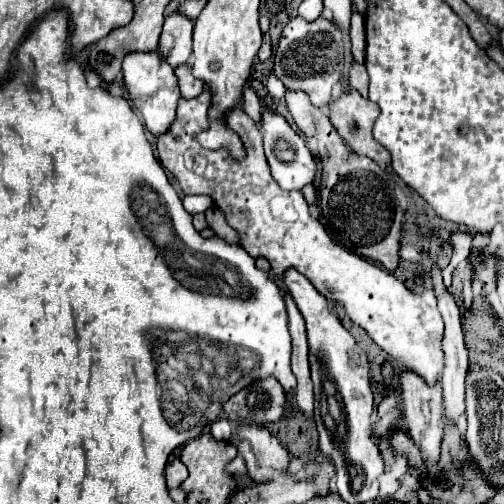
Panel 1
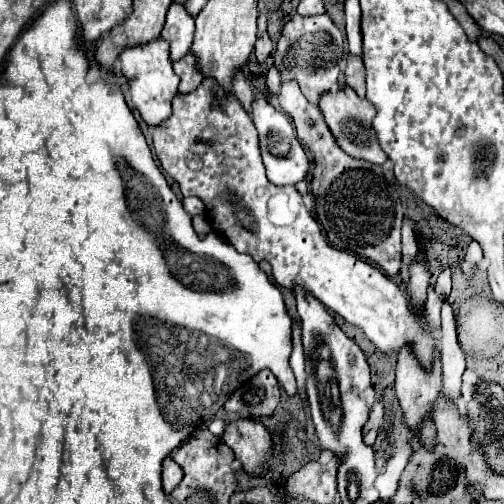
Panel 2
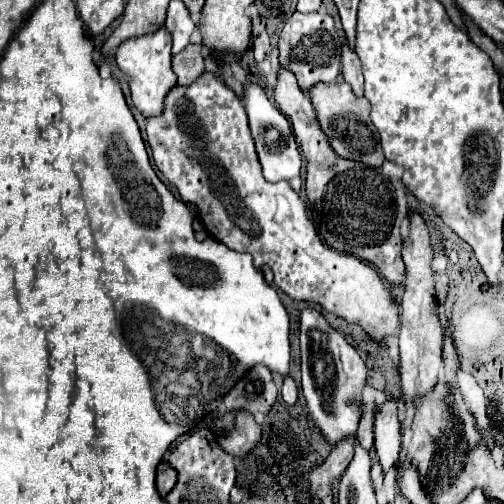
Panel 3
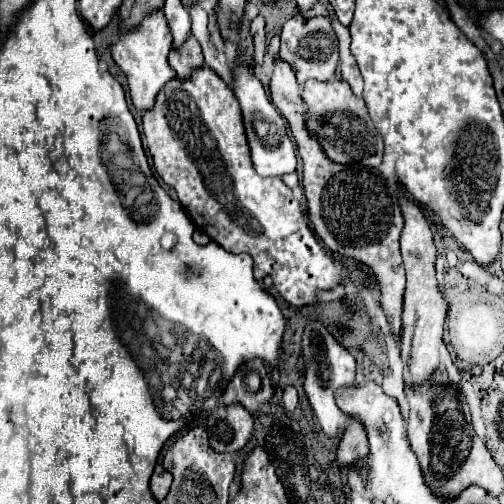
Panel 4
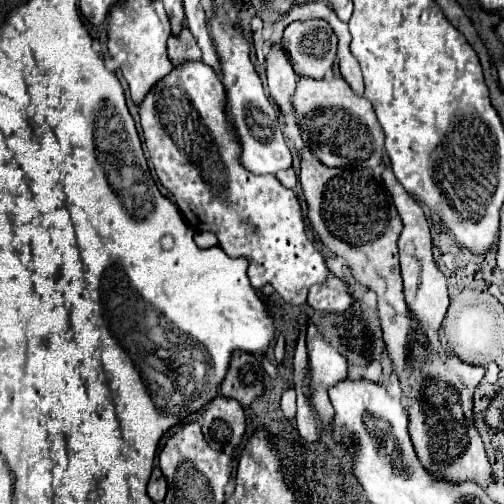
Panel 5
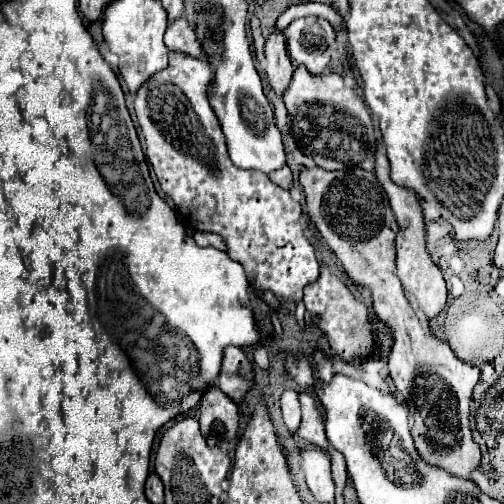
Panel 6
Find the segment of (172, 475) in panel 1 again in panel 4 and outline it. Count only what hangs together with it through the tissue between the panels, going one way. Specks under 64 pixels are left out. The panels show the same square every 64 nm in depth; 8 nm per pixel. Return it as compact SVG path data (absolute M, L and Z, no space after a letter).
M158 464L154 468L154 474L150 478L150 490L152 490L152 496L160 502L166 498L168 490L170 490L170 484L172 484L172 476Z

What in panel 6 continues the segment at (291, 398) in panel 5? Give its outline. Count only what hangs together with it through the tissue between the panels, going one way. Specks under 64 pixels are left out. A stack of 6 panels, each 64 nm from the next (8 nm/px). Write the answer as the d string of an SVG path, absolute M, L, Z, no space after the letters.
M288 390L280 398L280 408L282 408L282 418L290 434L296 434L300 426L300 402L298 402L298 392Z

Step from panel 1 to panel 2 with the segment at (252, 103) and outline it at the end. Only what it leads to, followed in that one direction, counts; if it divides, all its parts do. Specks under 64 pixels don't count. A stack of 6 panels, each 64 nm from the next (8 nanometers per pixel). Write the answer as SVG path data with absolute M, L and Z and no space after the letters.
M232 78L232 92L234 92L234 96L240 100L240 104L250 112L254 92L252 92L252 88L248 86L248 82L242 80L242 78Z

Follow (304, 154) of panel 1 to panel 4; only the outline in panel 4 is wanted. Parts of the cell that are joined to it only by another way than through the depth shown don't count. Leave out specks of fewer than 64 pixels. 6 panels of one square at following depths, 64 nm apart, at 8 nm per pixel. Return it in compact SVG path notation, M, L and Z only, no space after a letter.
M236 66L232 76L234 76L232 90L242 110L242 122L244 122L244 132L248 138L250 160L252 160L254 170L260 176L284 176L288 172L294 172L296 170L296 148L286 134L288 130L286 120L268 100L262 82L252 74L250 66Z

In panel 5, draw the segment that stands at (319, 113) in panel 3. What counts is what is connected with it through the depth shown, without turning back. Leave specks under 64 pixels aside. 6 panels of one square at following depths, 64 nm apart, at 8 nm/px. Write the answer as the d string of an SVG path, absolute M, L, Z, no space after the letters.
M298 78L292 106L302 140L310 144L314 156L324 166L344 168L362 164L366 168L376 168L380 164L384 134L374 116L372 104L368 104L364 96L354 94L344 78Z

